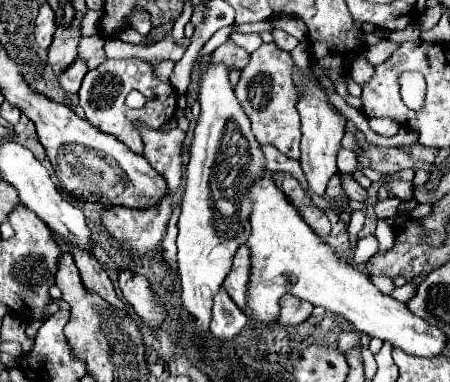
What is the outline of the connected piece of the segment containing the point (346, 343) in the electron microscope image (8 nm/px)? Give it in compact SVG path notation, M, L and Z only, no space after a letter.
M342 332L340 336L338 336L338 348L342 350L342 352L348 352L350 348L354 348L358 344L358 336L356 334L348 334L348 332Z

